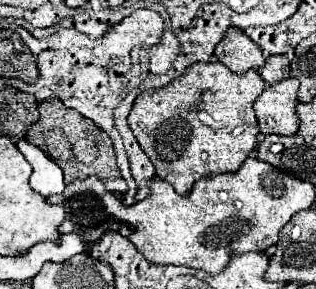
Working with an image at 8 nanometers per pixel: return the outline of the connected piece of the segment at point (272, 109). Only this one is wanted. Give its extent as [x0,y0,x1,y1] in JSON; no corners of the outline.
[254,77,300,135]

